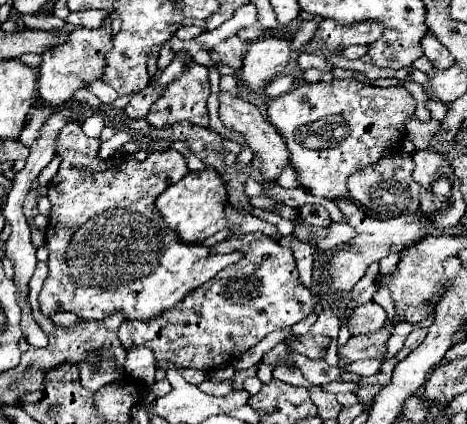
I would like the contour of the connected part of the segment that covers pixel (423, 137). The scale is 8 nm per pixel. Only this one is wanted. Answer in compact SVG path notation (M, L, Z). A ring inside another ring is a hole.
M409 118L409 120L405 122L405 130L407 130L407 134L413 138L417 150L427 148L427 138L429 138L433 132L437 132L437 128L439 128L439 122L437 122L437 120L421 122L421 120L417 120L417 118Z

